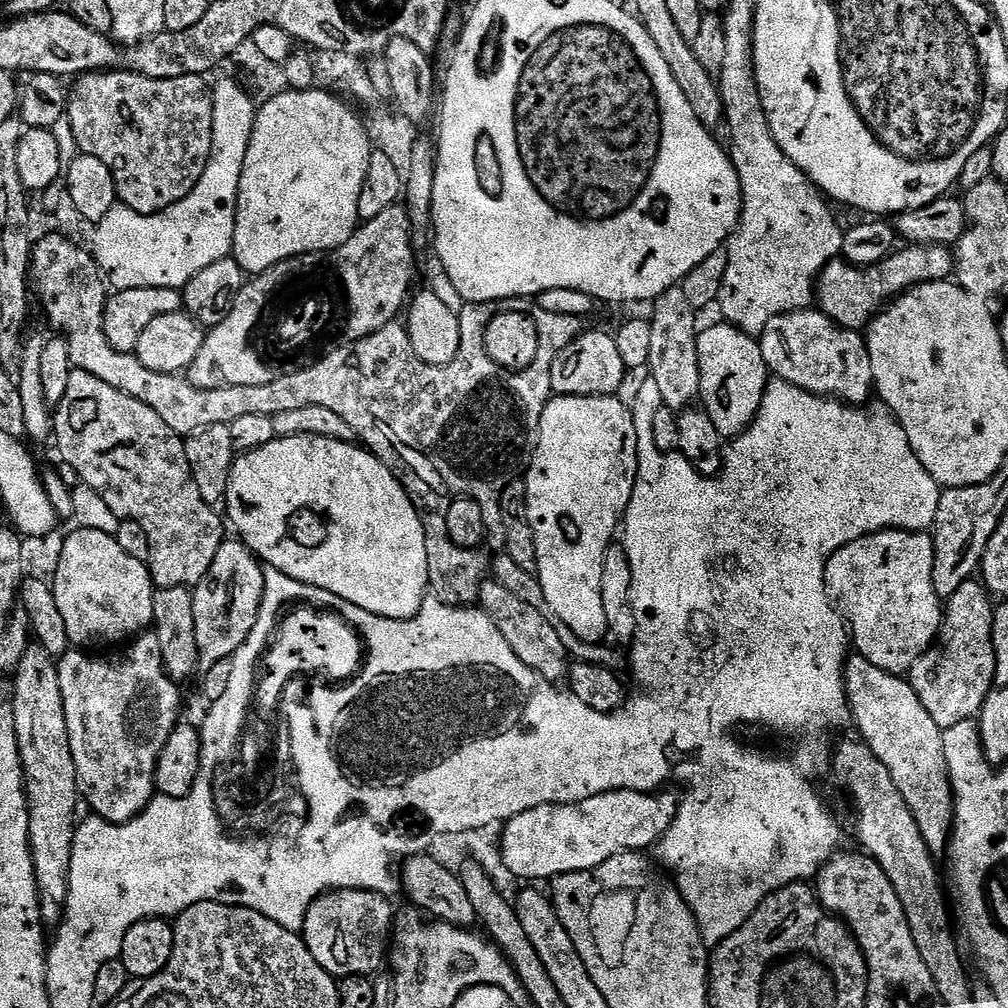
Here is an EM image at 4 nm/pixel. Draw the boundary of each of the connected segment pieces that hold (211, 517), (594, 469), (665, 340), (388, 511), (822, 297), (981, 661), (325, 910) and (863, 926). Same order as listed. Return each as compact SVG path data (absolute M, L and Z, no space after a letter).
M72 370L69 374L69 385L66 386L65 396L62 398L59 407L54 412L54 443L60 451L59 459L74 466L82 484L88 488L93 488L100 495L100 500L118 516L121 521L132 521L142 528L146 540L149 542L149 556L147 563L150 565L152 573L152 583L156 588L194 586L204 577L206 570L210 568L210 562L214 558L214 554L218 550L218 546L226 539L226 528L216 517L217 509L211 504L207 504L202 498L200 487L194 482L192 471L190 470L190 462L186 458L181 441L177 439L173 433L168 431L166 422L162 422L162 418L156 409L143 404L141 400L136 400L133 396L126 393L120 393L113 386L108 386L106 382L102 382L94 374L86 371Z
M557 395L555 398L549 399L544 413L540 419L540 436L536 440L536 450L532 453L531 460L526 465L526 473L528 477L522 480L524 489L524 505L528 511L527 522L532 531L534 538L534 546L536 547L536 566L535 575L540 582L540 595L542 604L545 609L567 631L574 633L579 640L585 640L587 643L601 643L605 637L609 635L609 629L606 618L606 610L603 609L602 590L600 583L602 582L602 572L605 553L609 551L608 543L612 540L612 535L617 535L618 529L622 524L622 517L628 510L628 503L632 497L632 488L636 484L636 434L635 422L627 403L624 404L615 395L606 396L562 396Z
M683 287L667 288L654 301L656 309L652 312L652 329L646 332L646 354L650 377L658 382L663 407L684 410L700 394L700 345L698 328L696 332L697 309L688 301Z
M281 436L262 446L251 448L248 452L237 455L233 459L232 469L228 475L228 485L224 488L222 508L228 511L227 523L230 528L230 523L232 523L232 528L236 531L233 533L244 541L245 546L254 553L256 559L268 568L286 574L289 581L326 590L329 597L348 606L353 604L354 607L361 608L368 616L384 616L387 620L410 620L419 612L421 604L426 599L426 593L429 591L423 524L406 489L400 483L397 473L392 473L380 461L383 459L377 453L359 443L356 444L347 444L344 438L334 436Z
M909 243L904 248L897 247L895 251L876 264L868 267L856 267L843 258L829 260L818 273L818 279L814 285L814 296L818 301L819 311L829 316L835 324L844 328L860 330L871 321L872 317L889 303L893 298L915 287L917 284L926 284L931 280L946 280L954 272L954 256L945 245L942 244L915 244Z
M935 644L912 663L906 678L942 730L956 728L963 720L979 717L996 677L996 651L992 644Z
M337 888L335 890L329 890L323 894L317 895L312 904L308 907L308 913L304 916L304 926L302 929L302 935L304 937L304 944L310 950L310 954L314 958L314 962L318 962L318 966L322 966L322 970L328 973L333 978L343 978L350 976L362 976L371 977L371 972L379 966L380 963L384 964L386 960L385 953L380 953L384 948L384 943L389 943L390 933L393 931L394 923L392 924L392 908L387 904L383 895L375 892L363 892L361 888Z
M855 851L844 852L841 856L840 853L833 855L832 859L820 867L814 877L816 899L820 901L825 913L848 923L847 931L854 937L855 943L859 944L864 954L864 963L868 965L867 976L876 976L876 980L892 976L894 982L912 984L917 997L935 997L934 978L926 962L922 962L918 946L914 946L914 936L910 934L910 926L896 891L890 886L890 880L876 860L863 851Z

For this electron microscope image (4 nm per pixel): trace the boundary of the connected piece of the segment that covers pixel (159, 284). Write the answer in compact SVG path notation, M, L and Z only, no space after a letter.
M220 80L214 84L212 157L208 159L198 186L194 186L186 198L154 216L143 216L123 206L112 206L105 216L99 217L97 224L100 225L90 248L101 273L113 289L172 290L175 284L183 285L210 263L230 256L238 182L258 111L251 98L240 84L238 86L232 80Z

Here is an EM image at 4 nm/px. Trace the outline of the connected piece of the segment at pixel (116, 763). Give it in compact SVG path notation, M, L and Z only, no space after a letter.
M133 647L129 651L125 656L92 656L96 654L85 654L80 650L68 650L61 655L65 656L56 664L58 682L62 686L62 702L66 710L66 730L70 738L70 750L76 767L76 782L79 791L82 793L83 799L84 796L88 799L88 804L92 807L91 811L95 815L101 816L103 820L109 820L112 824L125 824L127 820L133 820L135 816L140 815L148 807L148 801L153 799L156 761L164 744L168 741L168 736L178 724L176 715L180 712L180 692L176 689L175 682L170 677L164 676L168 674L162 667L161 657L142 648Z

